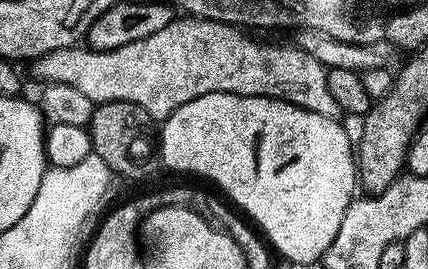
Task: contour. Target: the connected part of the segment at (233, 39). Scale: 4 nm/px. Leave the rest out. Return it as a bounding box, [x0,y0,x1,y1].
[32,16,339,120]

